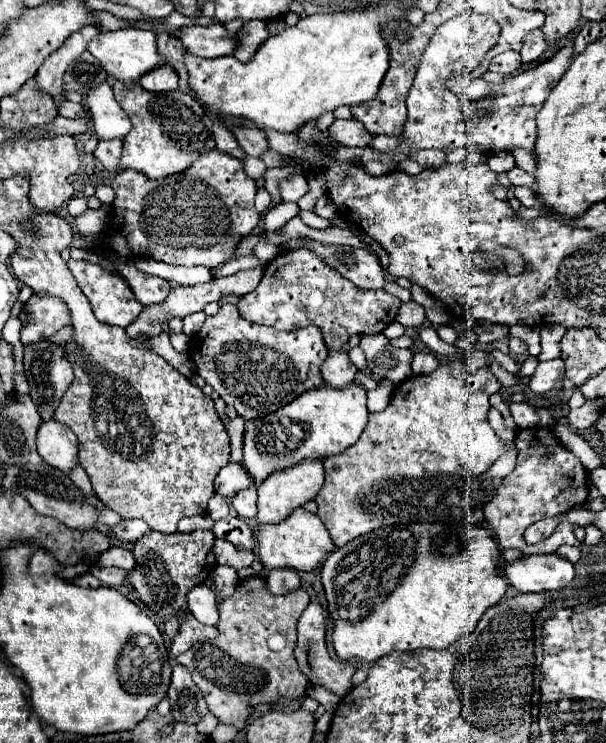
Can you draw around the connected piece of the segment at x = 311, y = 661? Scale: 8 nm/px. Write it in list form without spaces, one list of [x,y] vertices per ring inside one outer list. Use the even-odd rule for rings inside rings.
[[[309,603],[309,607],[303,611],[303,615],[299,617],[297,633],[299,633],[299,641],[295,649],[295,659],[299,663],[299,671],[307,677],[311,685],[321,685],[333,695],[343,697],[351,689],[351,677],[355,673],[355,667],[349,663],[339,663],[331,659],[327,645],[325,645],[325,615],[319,603]]]

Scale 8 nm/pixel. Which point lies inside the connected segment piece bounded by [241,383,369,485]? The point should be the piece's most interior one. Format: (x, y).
(323, 422)

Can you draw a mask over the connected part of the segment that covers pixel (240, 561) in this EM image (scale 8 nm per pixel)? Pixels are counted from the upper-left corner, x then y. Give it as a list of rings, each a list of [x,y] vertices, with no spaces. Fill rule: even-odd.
[[[215,539],[213,553],[215,553],[219,565],[231,565],[235,571],[239,571],[243,567],[249,567],[253,563],[253,559],[255,559],[251,551],[239,551],[227,539]]]

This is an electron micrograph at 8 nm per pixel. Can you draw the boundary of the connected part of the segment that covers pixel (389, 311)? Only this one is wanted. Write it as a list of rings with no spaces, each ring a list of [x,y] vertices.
[[[301,245],[291,251],[281,251],[273,261],[269,261],[261,283],[255,291],[239,297],[237,309],[243,319],[257,325],[275,327],[279,331],[295,331],[315,325],[321,329],[327,349],[337,351],[349,341],[351,335],[381,333],[395,321],[399,305],[401,301],[383,289],[365,291],[351,285],[351,281]]]

